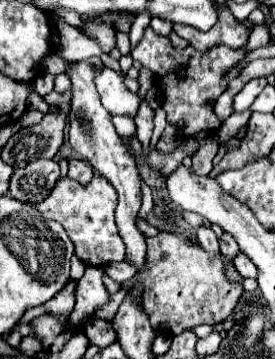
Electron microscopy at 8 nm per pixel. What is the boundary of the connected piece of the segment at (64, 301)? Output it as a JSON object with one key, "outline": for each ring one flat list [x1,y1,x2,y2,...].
{"outline":[[71,281,65,289,61,289,61,293,57,293,57,297,45,303,47,311,53,315,69,315,75,307,75,289,77,289,77,283]]}

